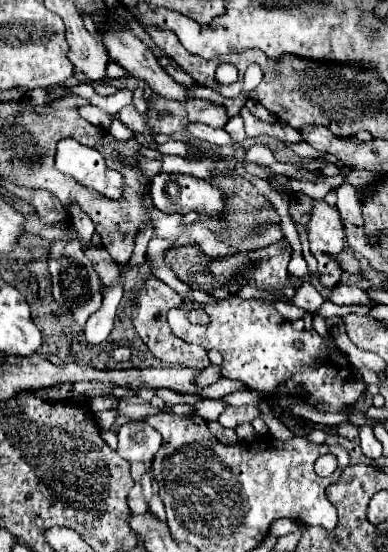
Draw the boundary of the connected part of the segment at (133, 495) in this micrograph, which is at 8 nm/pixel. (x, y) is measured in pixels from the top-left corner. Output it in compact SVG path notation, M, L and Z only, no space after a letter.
M136 482L134 484L134 488L130 490L130 510L132 512L136 512L136 514L142 514L144 510L146 510L146 500L144 500L144 496L142 496L142 486L140 486L140 482Z

